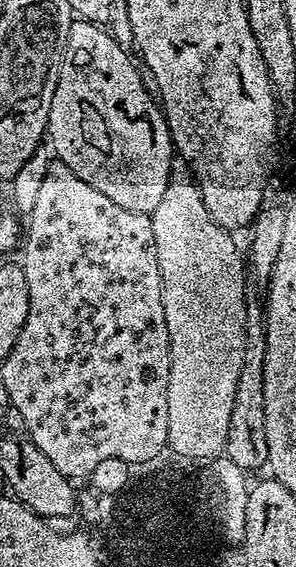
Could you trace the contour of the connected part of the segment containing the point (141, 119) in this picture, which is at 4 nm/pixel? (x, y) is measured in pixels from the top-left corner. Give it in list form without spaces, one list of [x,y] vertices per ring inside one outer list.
[[[74,19],[55,86],[55,98],[51,98],[47,140],[53,143],[52,155],[56,159],[58,156],[61,159],[58,161],[70,168],[87,187],[93,188],[102,200],[130,217],[145,218],[163,202],[172,177],[175,167],[173,139],[169,136],[164,111],[151,92],[149,97],[141,81],[142,69],[133,65],[132,58],[117,45],[116,38],[108,36],[105,30],[86,20]]]

